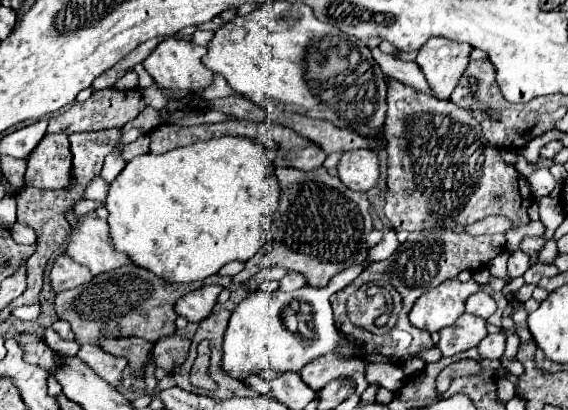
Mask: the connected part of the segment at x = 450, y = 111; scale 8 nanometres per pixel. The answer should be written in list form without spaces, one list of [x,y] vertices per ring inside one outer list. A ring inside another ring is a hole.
[[[394,79],[390,83],[390,89],[388,89],[386,139],[388,139],[386,147],[388,147],[390,157],[388,157],[388,191],[386,191],[384,213],[392,223],[394,223],[394,215],[406,217],[406,219],[396,221],[394,227],[396,229],[408,229],[410,237],[408,237],[406,243],[402,243],[396,249],[394,265],[370,265],[346,289],[342,289],[342,291],[338,291],[330,297],[336,327],[338,327],[338,331],[348,333],[350,329],[348,329],[346,301],[366,281],[386,281],[386,283],[392,283],[398,293],[402,293],[402,311],[398,315],[396,327],[390,333],[386,333],[386,335],[372,335],[368,331],[360,333],[360,337],[364,337],[362,341],[368,345],[366,357],[370,361],[398,361],[398,359],[414,355],[420,349],[432,347],[434,343],[430,339],[430,333],[412,327],[410,321],[408,321],[408,313],[410,313],[410,309],[416,301],[416,295],[422,295],[432,287],[438,287],[446,279],[454,279],[464,269],[476,271],[476,269],[488,265],[506,245],[504,233],[474,237],[466,231],[458,233],[456,225],[472,225],[474,221],[480,221],[488,215],[504,215],[512,221],[514,227],[522,227],[522,225],[530,223],[528,209],[534,203],[530,183],[512,165],[508,165],[502,159],[502,153],[498,149],[494,149],[486,143],[486,139],[482,135],[482,127],[474,119],[472,111],[466,111],[452,101],[440,101],[440,99],[434,99],[434,97],[426,97],[426,95],[418,93],[416,89],[406,87],[404,83]],[[496,197],[502,197],[502,203],[494,203]]]

